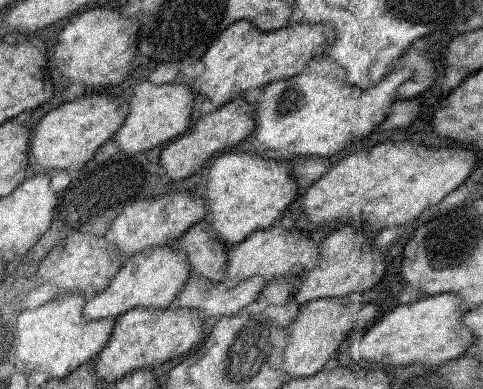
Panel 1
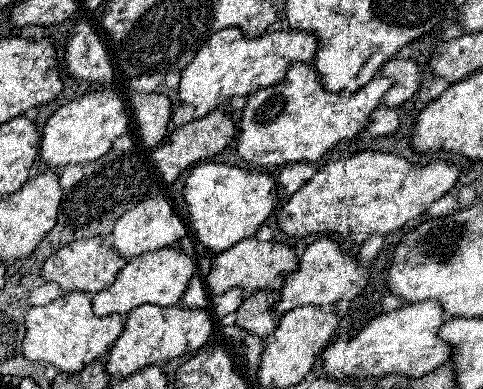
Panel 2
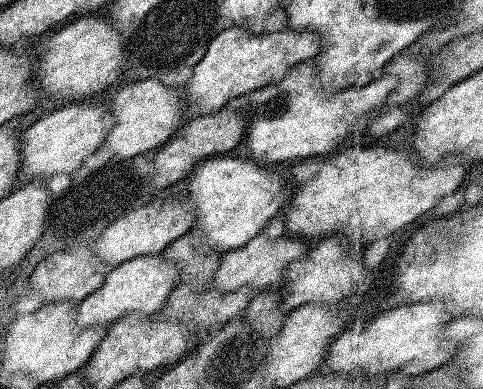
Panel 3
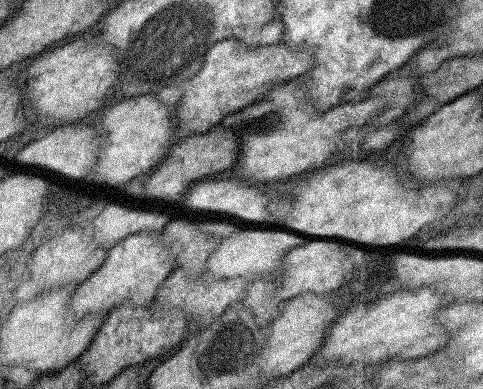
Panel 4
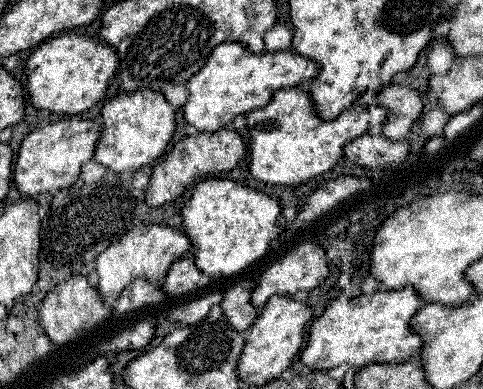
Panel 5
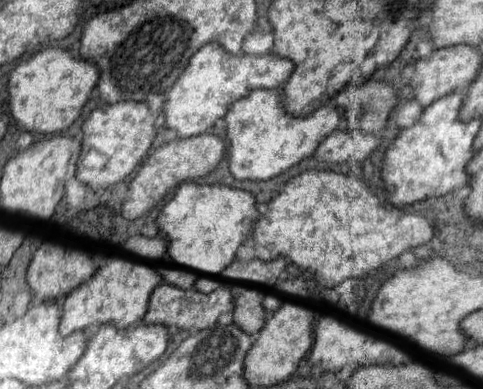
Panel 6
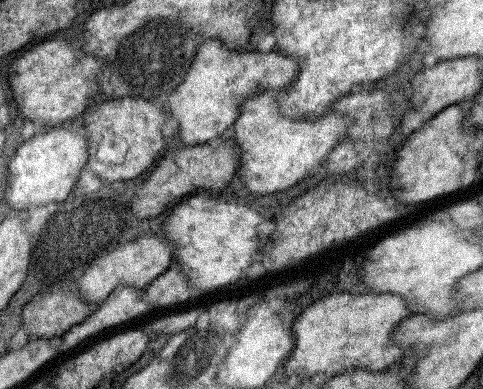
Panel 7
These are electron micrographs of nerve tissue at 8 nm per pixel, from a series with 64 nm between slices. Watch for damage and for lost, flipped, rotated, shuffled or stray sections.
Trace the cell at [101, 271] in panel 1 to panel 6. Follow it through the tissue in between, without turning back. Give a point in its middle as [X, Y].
[58, 268]

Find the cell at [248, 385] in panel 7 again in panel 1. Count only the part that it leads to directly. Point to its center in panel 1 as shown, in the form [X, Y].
[323, 326]

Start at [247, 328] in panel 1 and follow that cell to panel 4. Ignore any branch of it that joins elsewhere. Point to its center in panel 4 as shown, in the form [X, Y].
[226, 359]

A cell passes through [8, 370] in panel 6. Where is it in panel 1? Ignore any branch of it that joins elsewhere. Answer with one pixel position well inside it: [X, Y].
[56, 336]

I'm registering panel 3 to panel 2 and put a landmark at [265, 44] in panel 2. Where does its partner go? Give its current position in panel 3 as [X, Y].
[273, 40]

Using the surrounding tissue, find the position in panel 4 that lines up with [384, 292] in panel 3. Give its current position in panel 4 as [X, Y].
[387, 276]

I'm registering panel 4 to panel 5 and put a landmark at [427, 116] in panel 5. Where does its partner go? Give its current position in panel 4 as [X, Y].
[411, 109]

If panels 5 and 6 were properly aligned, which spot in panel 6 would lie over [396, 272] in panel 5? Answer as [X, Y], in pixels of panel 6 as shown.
[401, 319]

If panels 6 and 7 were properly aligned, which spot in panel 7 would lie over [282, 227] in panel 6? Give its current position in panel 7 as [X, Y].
[301, 243]

